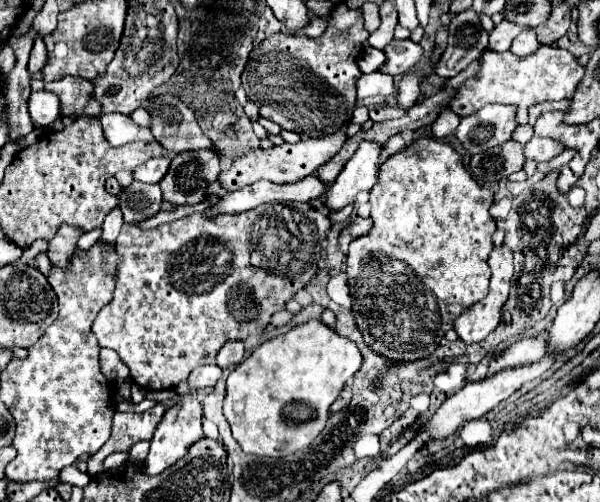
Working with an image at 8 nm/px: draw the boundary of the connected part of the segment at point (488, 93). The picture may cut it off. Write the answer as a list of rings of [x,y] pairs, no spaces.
[[[540,45],[532,55],[518,57],[510,51],[494,53],[484,51],[480,57],[480,69],[476,75],[466,79],[460,87],[454,89],[448,105],[460,117],[474,113],[476,109],[484,107],[486,103],[502,103],[502,105],[516,105],[518,107],[518,123],[528,123],[528,107],[544,101],[562,101],[574,95],[576,85],[584,77],[584,67],[576,63],[566,49]]]

